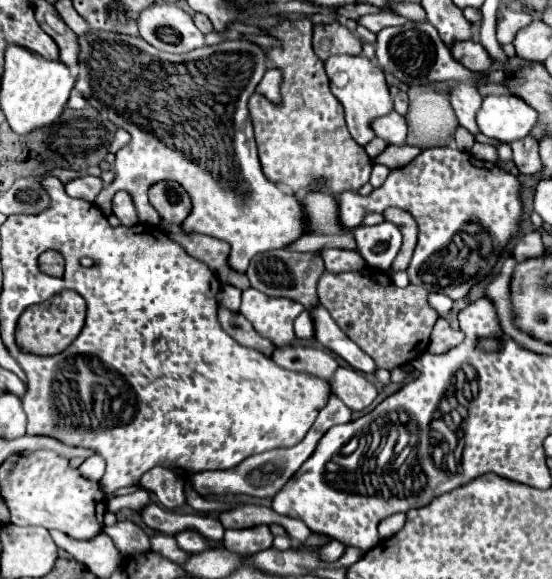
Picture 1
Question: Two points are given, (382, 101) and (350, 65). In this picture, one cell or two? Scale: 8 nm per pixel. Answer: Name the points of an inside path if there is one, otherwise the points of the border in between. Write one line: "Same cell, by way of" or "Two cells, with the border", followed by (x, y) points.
Same cell, by way of (360, 78)

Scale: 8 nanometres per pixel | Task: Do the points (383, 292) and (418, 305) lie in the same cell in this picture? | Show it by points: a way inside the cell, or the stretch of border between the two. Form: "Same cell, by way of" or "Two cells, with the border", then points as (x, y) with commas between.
Same cell, by way of (411, 309)

